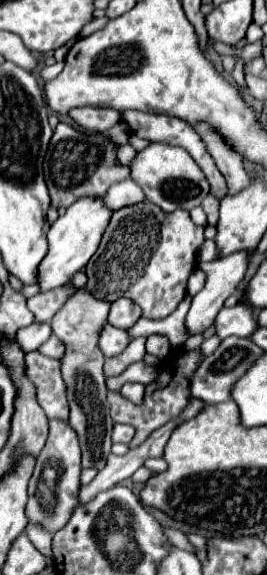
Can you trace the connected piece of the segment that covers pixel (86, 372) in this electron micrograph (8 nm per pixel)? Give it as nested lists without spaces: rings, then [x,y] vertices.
[[[80,288],[74,296],[68,298],[68,302],[56,312],[56,316],[50,322],[54,334],[66,346],[66,352],[60,358],[60,370],[62,370],[62,378],[68,392],[70,426],[78,434],[80,448],[82,448],[82,468],[96,466],[98,470],[104,468],[106,458],[110,454],[110,446],[112,446],[110,436],[114,428],[108,400],[106,400],[106,392],[108,392],[106,378],[102,374],[104,354],[100,352],[100,346],[98,346],[100,328],[106,324],[108,308],[110,308],[108,302],[96,300],[94,296],[90,296],[90,292]]]

